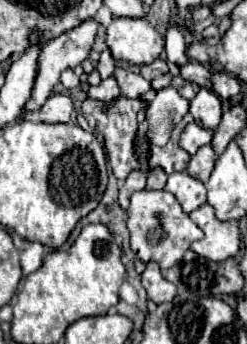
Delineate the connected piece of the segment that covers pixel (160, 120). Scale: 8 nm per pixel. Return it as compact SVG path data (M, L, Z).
M166 87L156 93L154 101L146 109L146 119L138 127L138 135L146 137L154 145L166 145L174 125L188 113L188 99L184 99L174 87Z

